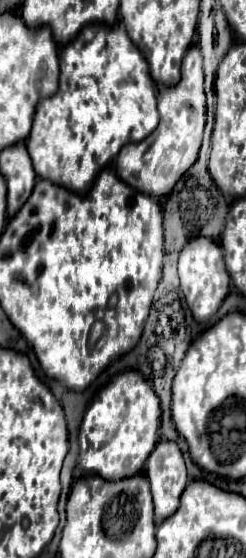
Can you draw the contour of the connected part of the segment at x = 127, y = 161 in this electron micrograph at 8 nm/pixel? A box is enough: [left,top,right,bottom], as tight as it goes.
[115,47,205,197]

